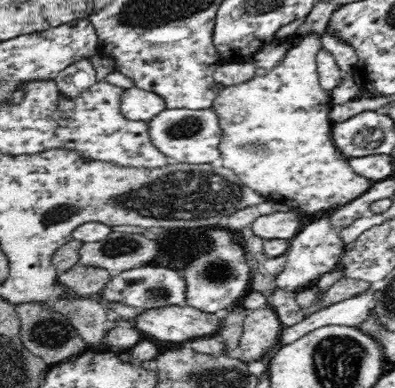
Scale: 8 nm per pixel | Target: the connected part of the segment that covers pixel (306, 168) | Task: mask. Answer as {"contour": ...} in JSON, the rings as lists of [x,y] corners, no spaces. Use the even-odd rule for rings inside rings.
{"contour":[[[309,33],[299,45],[289,49],[281,65],[268,70],[266,75],[255,76],[245,83],[225,85],[211,106],[219,116],[219,126],[223,132],[219,141],[219,163],[234,171],[247,187],[265,199],[285,203],[291,209],[297,208],[307,214],[343,207],[363,195],[372,185],[366,177],[355,173],[348,158],[333,144],[333,122],[329,118],[333,104],[330,93],[320,84],[316,65],[317,53],[321,47],[320,37]]]}

